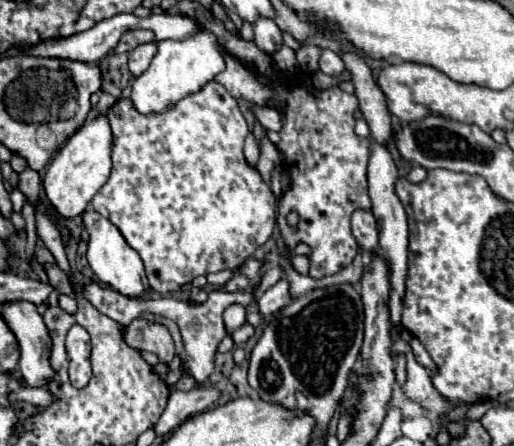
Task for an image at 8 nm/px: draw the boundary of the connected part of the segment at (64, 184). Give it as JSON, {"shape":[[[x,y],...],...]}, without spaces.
{"shape":[[[99,115],[91,121],[85,121],[85,125],[77,133],[73,133],[51,159],[47,173],[43,177],[47,201],[63,219],[73,219],[87,209],[93,195],[109,179],[109,173],[111,173],[111,127],[107,117]]]}

